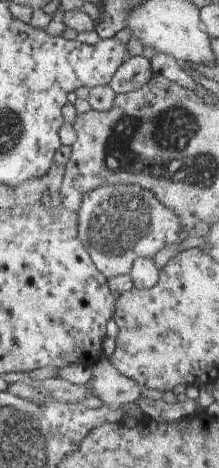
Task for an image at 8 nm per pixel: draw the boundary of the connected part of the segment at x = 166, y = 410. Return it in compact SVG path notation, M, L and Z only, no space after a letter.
M138 398L136 406L142 410L143 416L156 421L182 420L198 414L198 399L187 398L184 402L168 403L164 400L148 400L148 398Z

